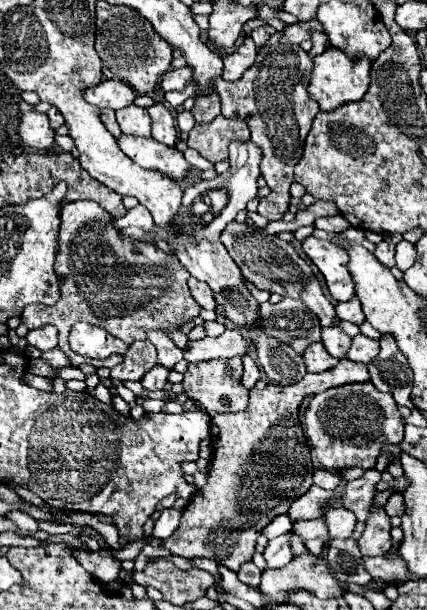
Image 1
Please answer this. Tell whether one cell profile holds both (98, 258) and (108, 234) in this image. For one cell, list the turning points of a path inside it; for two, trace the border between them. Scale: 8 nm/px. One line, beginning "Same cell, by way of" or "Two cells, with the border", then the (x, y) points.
Same cell, by way of (102, 246)

